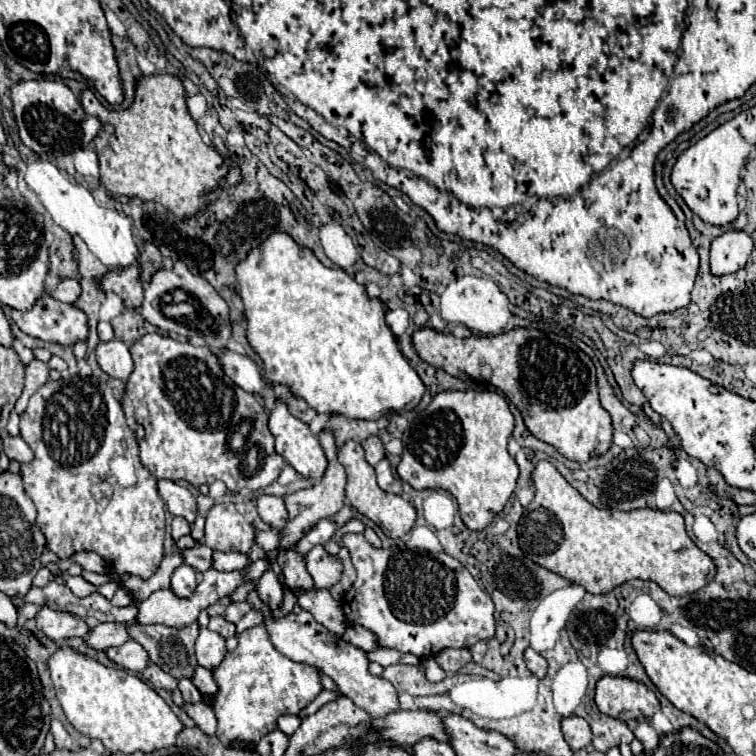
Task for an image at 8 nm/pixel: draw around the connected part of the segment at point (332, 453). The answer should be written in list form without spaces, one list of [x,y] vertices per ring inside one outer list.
[[[328,430],[320,432],[318,434],[318,440],[324,448],[324,454],[328,458],[328,468],[322,476],[322,480],[318,484],[314,484],[310,490],[298,490],[294,494],[288,494],[284,496],[284,502],[286,502],[286,508],[288,508],[288,522],[286,526],[280,530],[280,546],[276,548],[276,554],[278,552],[284,552],[284,550],[292,550],[296,546],[296,542],[300,538],[304,538],[306,532],[310,532],[320,520],[324,518],[332,518],[342,506],[344,506],[344,484],[346,484],[346,472],[342,468],[342,464],[336,460],[336,446],[334,446],[334,438]]]

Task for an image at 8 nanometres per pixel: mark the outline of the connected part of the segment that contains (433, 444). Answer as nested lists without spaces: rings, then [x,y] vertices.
[[[492,390],[438,392],[432,398],[432,402],[426,406],[426,410],[422,410],[414,420],[414,424],[404,432],[402,436],[404,452],[400,456],[396,472],[416,490],[426,490],[426,488],[448,490],[458,500],[462,522],[470,530],[484,530],[492,522],[492,518],[498,512],[502,512],[516,486],[518,466],[506,450],[506,442],[512,434],[512,428],[514,428],[514,416],[508,408],[508,402],[498,392]]]

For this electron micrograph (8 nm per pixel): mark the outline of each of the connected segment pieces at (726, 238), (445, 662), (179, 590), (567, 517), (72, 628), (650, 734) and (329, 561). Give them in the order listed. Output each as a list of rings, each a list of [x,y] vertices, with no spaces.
[[[734,230],[718,236],[710,248],[712,274],[732,274],[746,266],[754,244],[746,232]]]
[[[446,648],[440,654],[436,654],[436,662],[438,666],[446,672],[446,674],[456,674],[464,664],[468,664],[472,660],[470,652],[466,648],[462,650],[454,650],[454,648]]]
[[[186,564],[176,568],[172,574],[172,586],[170,588],[178,598],[192,596],[194,588],[196,588],[196,570],[192,566],[186,566]]]
[[[540,460],[532,472],[534,482],[534,500],[524,508],[524,514],[518,522],[518,540],[522,552],[526,552],[536,564],[544,566],[550,572],[556,572],[580,586],[590,594],[604,594],[612,588],[632,580],[652,580],[670,596],[684,596],[698,592],[704,584],[710,582],[710,576],[716,576],[716,566],[708,554],[704,554],[686,534],[684,518],[678,512],[664,512],[654,508],[640,510],[598,510],[582,494],[572,488],[562,474],[546,460]]]
[[[42,608],[36,616],[36,624],[38,628],[52,640],[60,642],[66,638],[76,638],[76,636],[86,636],[86,632],[90,630],[86,620],[72,616],[68,612],[58,612],[58,610],[50,610],[50,608]]]
[[[638,718],[638,720],[634,720],[632,724],[632,732],[634,732],[634,736],[644,744],[644,748],[646,750],[652,750],[652,748],[656,748],[656,740],[658,740],[658,734],[652,730],[652,726],[644,720],[644,718]]]
[[[320,544],[314,546],[304,556],[304,564],[306,564],[308,574],[314,580],[314,588],[318,588],[318,590],[330,588],[340,580],[340,574],[342,574],[340,562],[334,556],[328,556]]]

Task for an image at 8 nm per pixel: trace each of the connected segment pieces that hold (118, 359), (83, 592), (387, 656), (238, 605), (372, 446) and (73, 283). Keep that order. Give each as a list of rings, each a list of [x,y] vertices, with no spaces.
[[[110,340],[110,342],[100,342],[96,346],[96,358],[100,368],[120,380],[128,380],[132,372],[132,356],[128,346],[122,340]]]
[[[76,576],[76,578],[66,578],[66,584],[68,584],[68,588],[70,588],[72,592],[76,592],[76,596],[88,596],[90,592],[100,590],[100,588],[88,584],[88,582],[86,582],[84,578],[80,578],[80,576]]]
[[[378,648],[374,652],[368,652],[368,660],[370,662],[378,662],[380,666],[390,666],[390,664],[396,664],[396,662],[406,662],[406,664],[420,664],[420,660],[412,654],[402,654],[402,652],[396,652],[396,650],[390,650],[390,648]]]
[[[234,602],[234,604],[230,604],[226,608],[226,618],[236,624],[248,610],[250,610],[250,604],[248,602]]]
[[[370,436],[368,440],[362,442],[362,446],[364,446],[364,452],[366,452],[366,462],[370,466],[376,466],[386,456],[384,446],[382,446],[382,442],[380,442],[378,436]]]
[[[62,278],[58,280],[58,284],[54,286],[52,290],[52,296],[60,302],[68,302],[68,304],[74,304],[76,298],[80,296],[80,284],[76,278]]]

